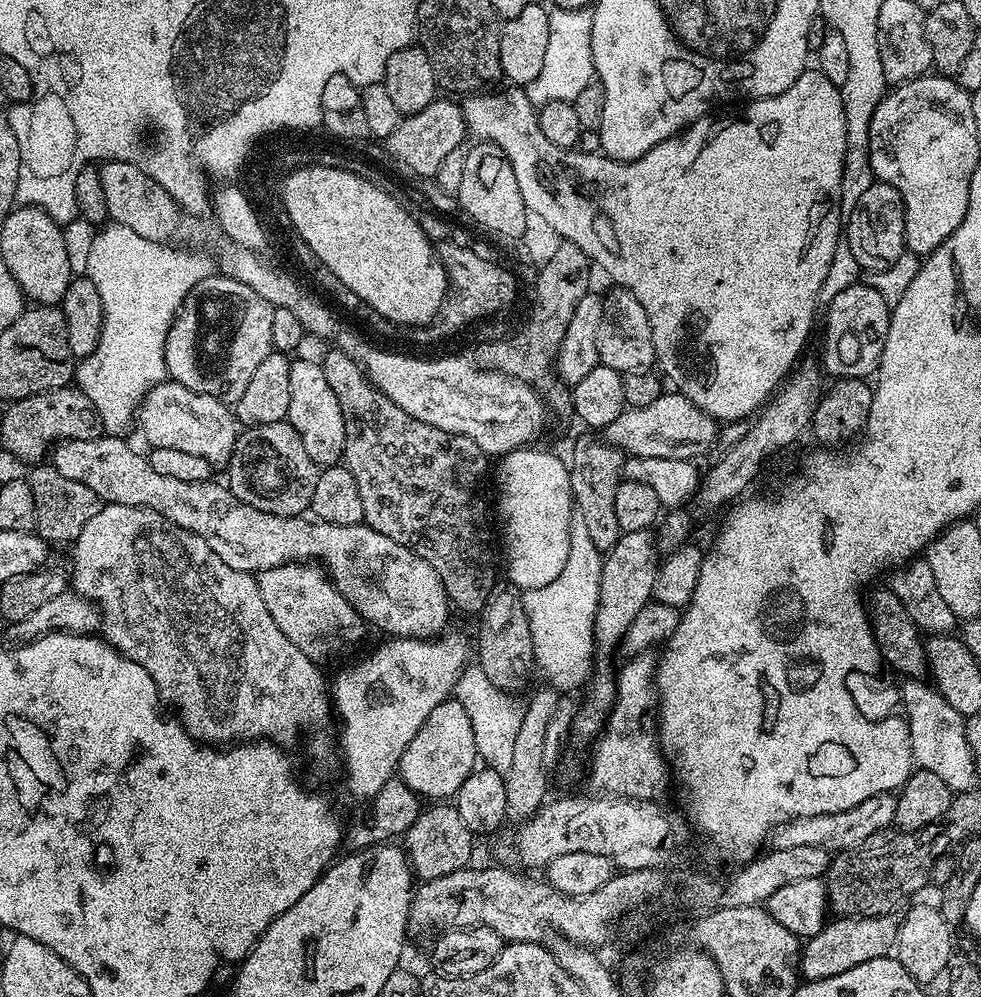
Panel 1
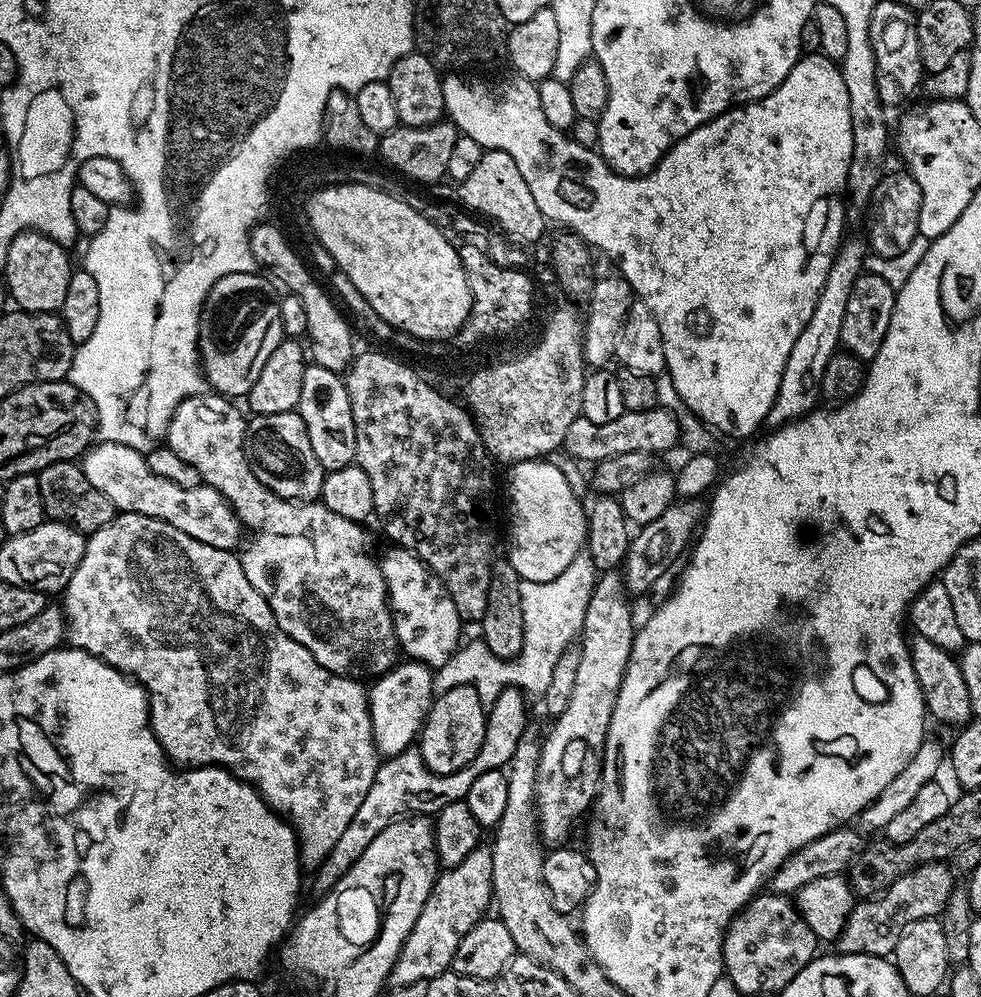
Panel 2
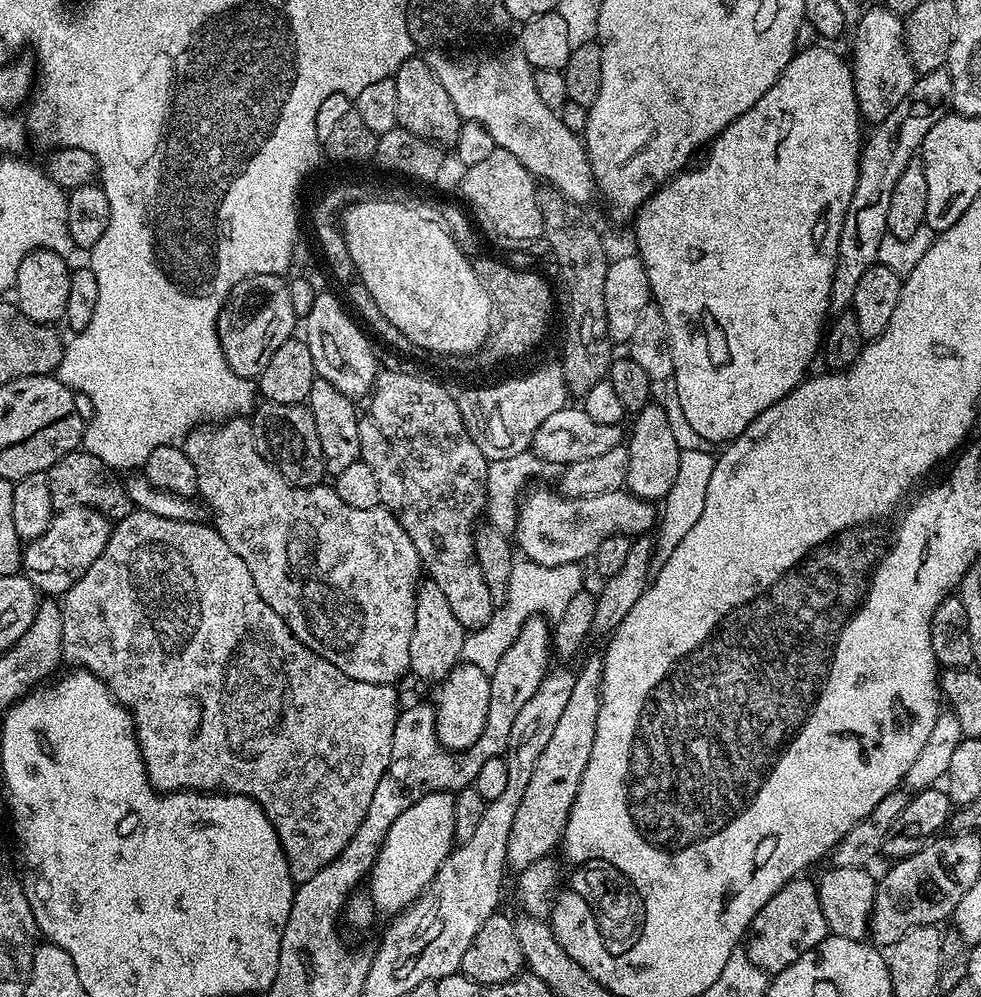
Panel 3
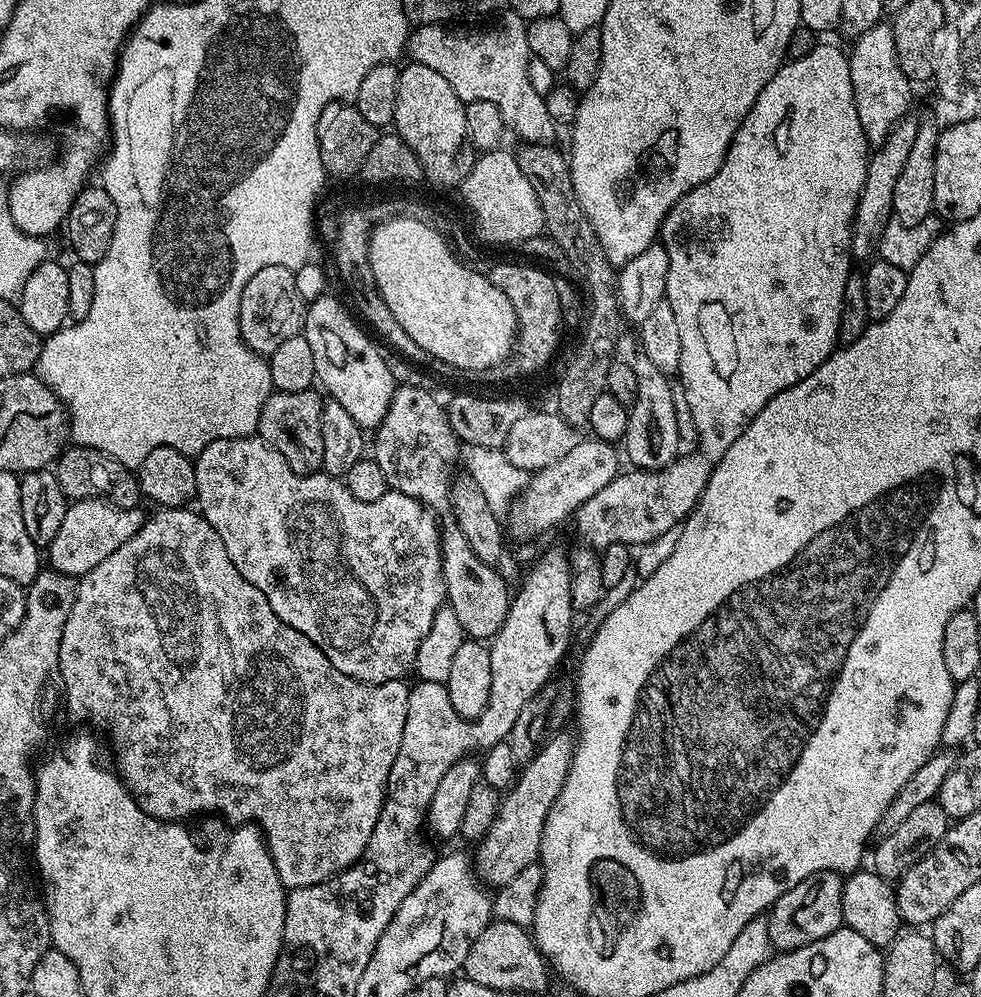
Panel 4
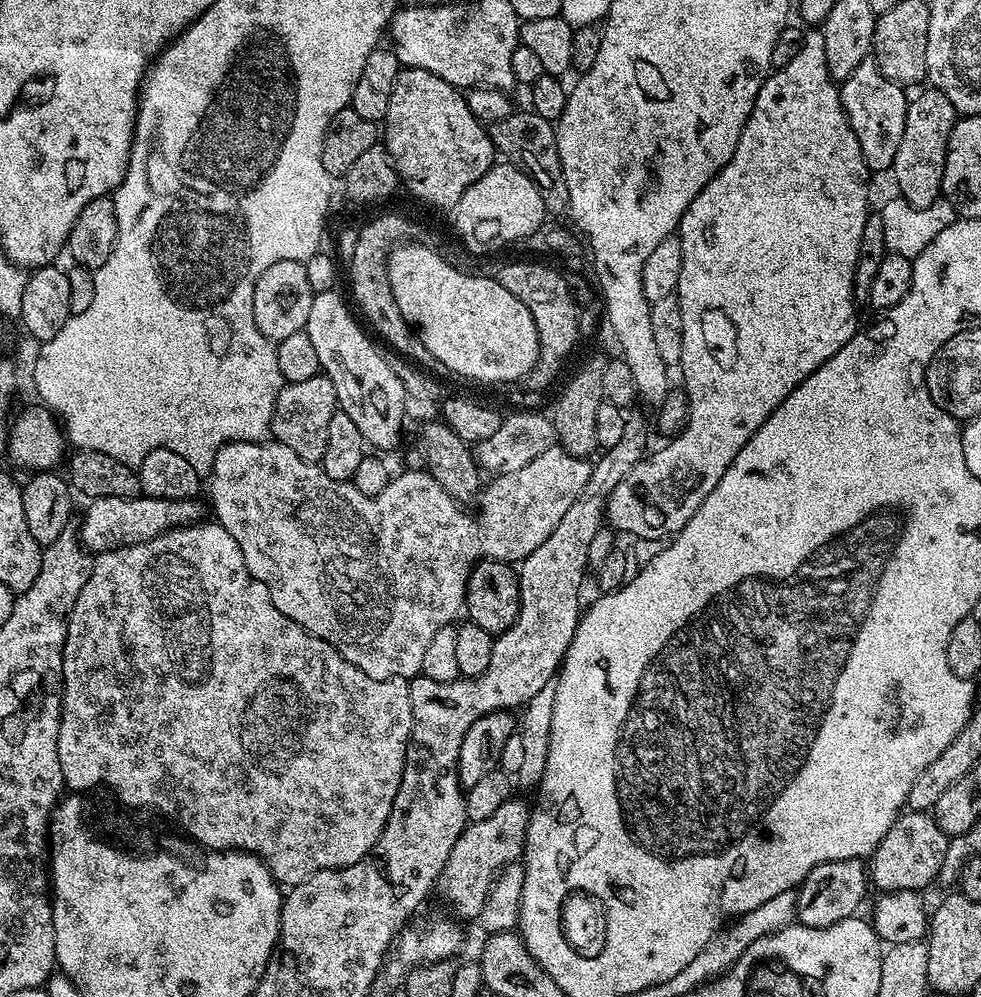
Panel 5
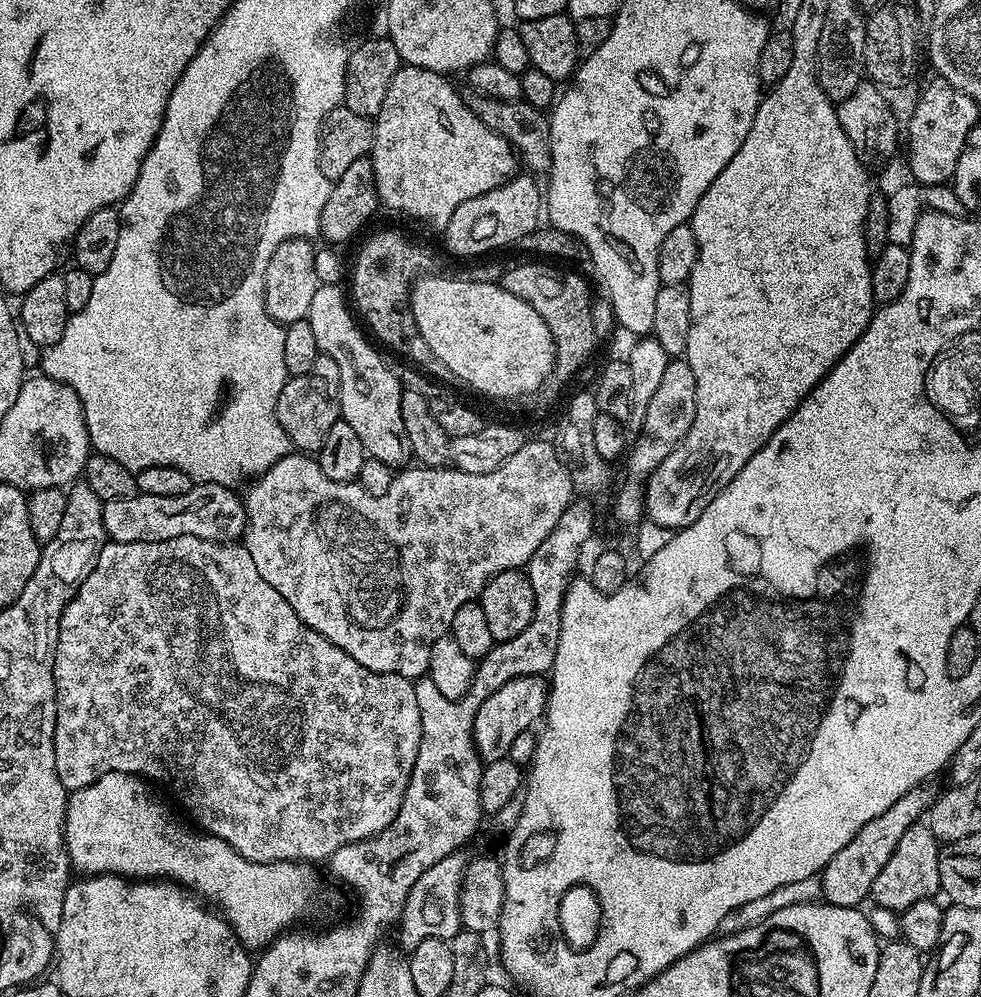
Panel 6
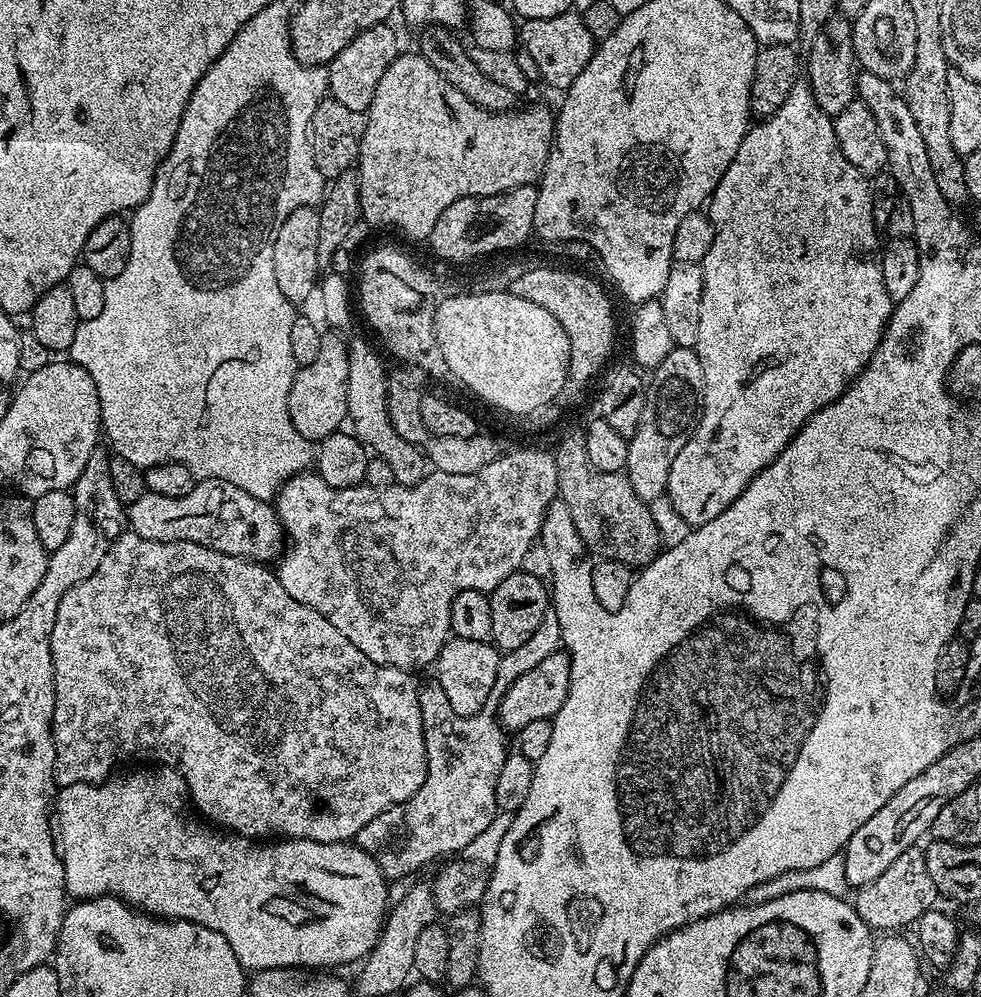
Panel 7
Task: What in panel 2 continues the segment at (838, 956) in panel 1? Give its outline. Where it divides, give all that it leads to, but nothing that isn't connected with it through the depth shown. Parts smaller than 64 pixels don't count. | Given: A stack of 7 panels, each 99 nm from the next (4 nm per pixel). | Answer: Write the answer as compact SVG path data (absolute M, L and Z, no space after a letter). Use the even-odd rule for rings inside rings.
M947 863L923 864L898 878L879 896L853 903L850 918L834 942L835 947L850 954L891 957L898 946L898 938L914 922L939 917L954 889L952 878L954 872Z

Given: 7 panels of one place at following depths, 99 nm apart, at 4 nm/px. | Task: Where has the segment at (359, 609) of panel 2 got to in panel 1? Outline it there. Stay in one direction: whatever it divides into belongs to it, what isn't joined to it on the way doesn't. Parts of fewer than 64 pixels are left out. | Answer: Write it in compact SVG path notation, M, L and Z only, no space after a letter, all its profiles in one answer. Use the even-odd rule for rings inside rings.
M165 382L149 390L138 409L138 424L152 448L183 450L198 454L214 466L227 465L238 435L236 413L224 401L210 394L198 394L175 382ZM297 562L274 566L259 573L262 602L270 610L270 618L278 625L278 630L302 650L309 658L325 662L331 656L348 652L364 636L366 621L345 596L332 583L327 571L312 562Z

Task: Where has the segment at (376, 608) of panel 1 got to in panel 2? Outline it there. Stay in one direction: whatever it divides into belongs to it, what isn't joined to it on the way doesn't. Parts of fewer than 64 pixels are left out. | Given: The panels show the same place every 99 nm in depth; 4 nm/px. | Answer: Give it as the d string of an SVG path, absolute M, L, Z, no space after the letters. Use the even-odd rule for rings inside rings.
M96 442L89 447L82 457L82 467L88 479L97 490L102 490L110 502L114 502L117 513L133 512L134 514L146 514L146 518L158 518L170 526L175 526L177 530L182 530L182 534L190 534L190 538L198 538L198 542L206 542L206 546L218 546L219 548L235 549L241 543L240 532L242 525L240 519L236 517L236 511L214 490L201 482L198 486L177 486L174 482L169 482L166 478L154 474L150 470L148 458L145 453L134 450L130 446L122 446L118 442ZM392 546L384 557L379 557L378 563L388 587L388 606L392 609L399 651L407 659L416 660L433 670L450 662L462 643L462 621L458 606L454 606L454 598L444 583L408 548Z

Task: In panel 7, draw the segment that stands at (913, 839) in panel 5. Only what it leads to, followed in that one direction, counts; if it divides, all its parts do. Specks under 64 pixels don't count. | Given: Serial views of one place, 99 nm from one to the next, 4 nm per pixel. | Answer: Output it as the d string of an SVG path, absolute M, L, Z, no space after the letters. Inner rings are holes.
M920 846L906 850L906 854L901 854L894 862L890 862L888 869L878 874L874 882L863 884L855 895L856 913L862 918L862 922L866 922L868 928L880 934L892 934L897 930L904 930L900 928L907 924L908 927L915 925L922 914L938 904L938 893L930 873L926 871L924 848Z

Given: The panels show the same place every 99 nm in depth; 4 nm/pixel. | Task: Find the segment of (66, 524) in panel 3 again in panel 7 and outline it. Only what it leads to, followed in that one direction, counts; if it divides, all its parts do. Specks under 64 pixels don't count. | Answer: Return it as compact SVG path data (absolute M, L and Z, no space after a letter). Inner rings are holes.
M197 480L194 490L182 498L162 498L162 494L145 491L138 502L127 505L126 524L131 532L142 538L158 542L189 540L222 554L257 562L275 561L286 547L284 527L275 507L221 480Z

